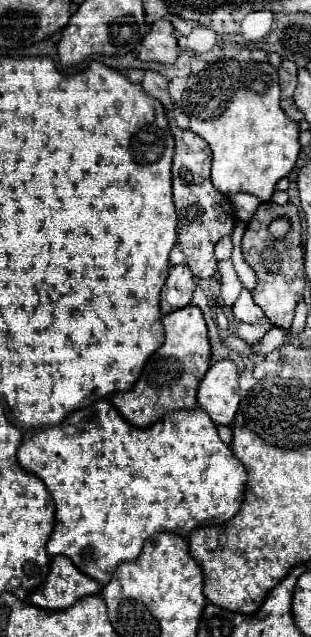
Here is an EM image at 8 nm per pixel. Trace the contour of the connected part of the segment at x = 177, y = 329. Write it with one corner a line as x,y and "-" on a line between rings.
187,305
179,311
163,315
161,321
165,327
163,345
149,357
133,389
129,393
113,393
109,399
113,407
121,413
121,417
135,427
149,427
155,421
159,421
165,413
175,409
197,407
195,391
201,377
209,369
211,347
209,347
207,327
201,309
195,305

